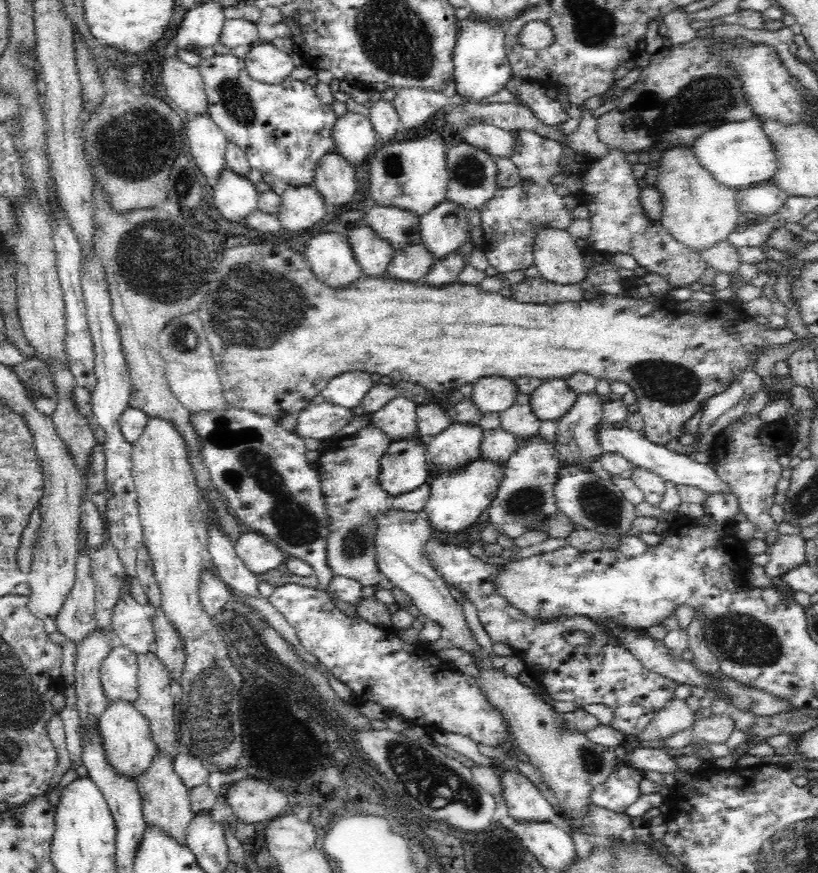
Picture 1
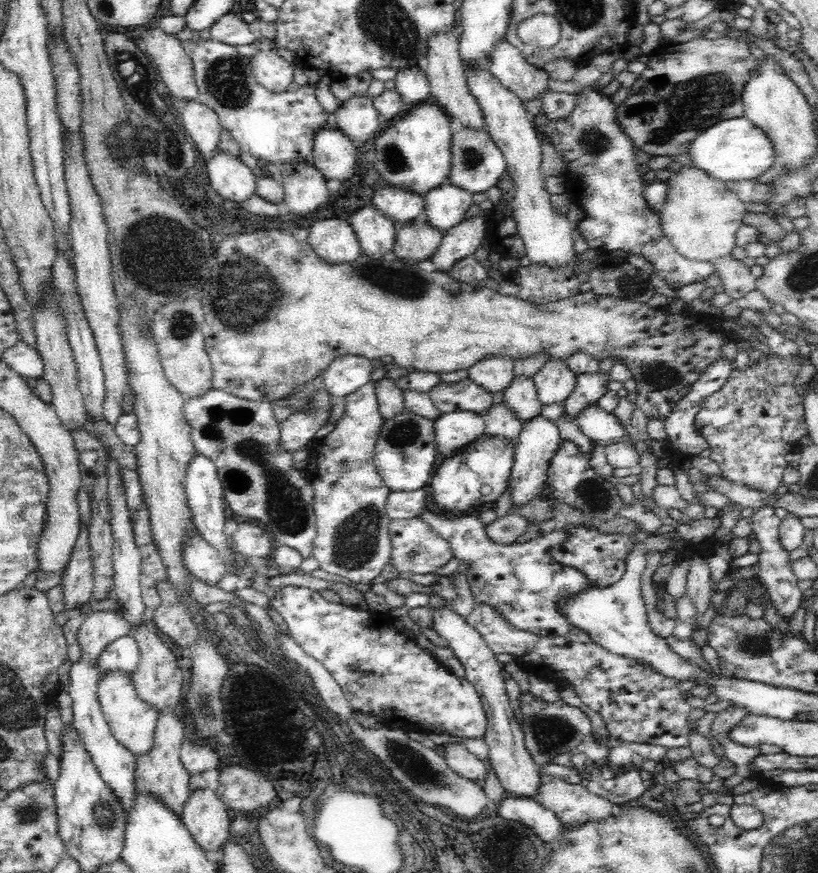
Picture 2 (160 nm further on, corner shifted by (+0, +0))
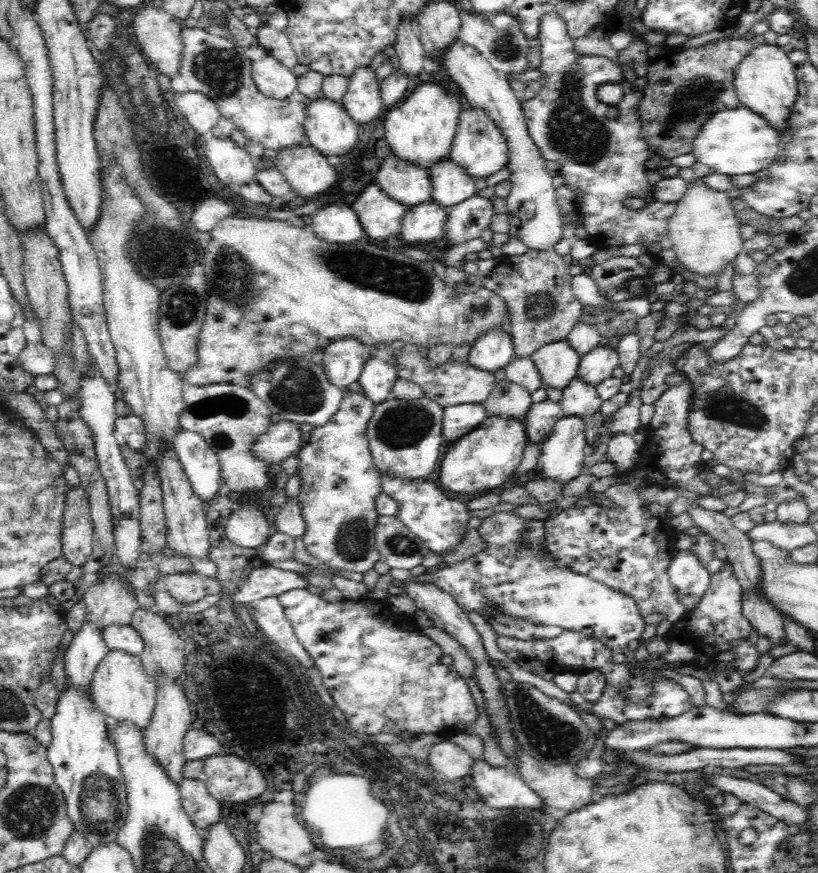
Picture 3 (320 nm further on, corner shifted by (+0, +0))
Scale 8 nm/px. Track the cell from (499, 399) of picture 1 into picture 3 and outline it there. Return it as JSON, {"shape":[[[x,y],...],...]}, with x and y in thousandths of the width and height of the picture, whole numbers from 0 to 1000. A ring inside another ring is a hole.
{"shape":[[[601,377],[582,388],[572,412],[582,424],[605,428],[619,422],[628,409],[628,395],[621,378]]]}

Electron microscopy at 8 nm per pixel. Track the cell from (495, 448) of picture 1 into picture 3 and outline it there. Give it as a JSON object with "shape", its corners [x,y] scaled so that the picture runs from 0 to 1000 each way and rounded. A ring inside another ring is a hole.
{"shape":[[[623,435],[608,438],[599,454],[590,460],[597,478],[638,478],[648,470],[650,456],[643,443]]]}

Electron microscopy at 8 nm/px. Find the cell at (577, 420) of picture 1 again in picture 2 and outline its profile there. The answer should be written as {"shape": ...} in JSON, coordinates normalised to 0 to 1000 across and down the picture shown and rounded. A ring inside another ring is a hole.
{"shape":[[[726,426],[726,428],[709,428],[705,432],[704,442],[691,458],[689,470],[697,477],[699,482],[721,464],[729,464],[732,456],[743,447],[743,438],[746,438],[744,428],[736,426]]]}

